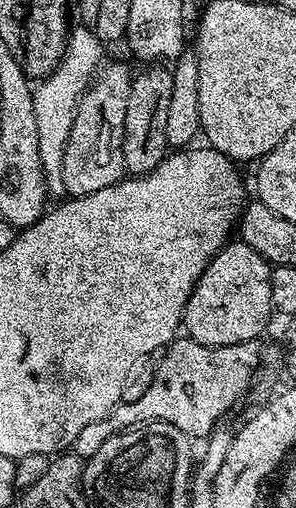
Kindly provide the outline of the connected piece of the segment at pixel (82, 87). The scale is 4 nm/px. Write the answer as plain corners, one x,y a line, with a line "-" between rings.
73,26
60,64
53,69
48,78
41,79
35,84
32,93
34,122
38,125
38,153
42,157
42,169
49,196
65,194
62,181
62,157
66,157
66,141
74,125
76,106
80,104
80,98
84,96
84,92
88,90
105,62
104,51
106,51
105,43
94,37
94,33
90,33
88,27

